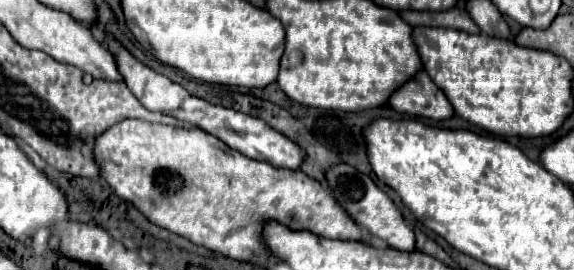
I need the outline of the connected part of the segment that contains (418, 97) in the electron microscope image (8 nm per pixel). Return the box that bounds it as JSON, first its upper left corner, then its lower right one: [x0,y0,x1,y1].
[390,73,454,121]

